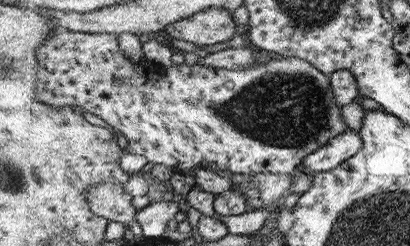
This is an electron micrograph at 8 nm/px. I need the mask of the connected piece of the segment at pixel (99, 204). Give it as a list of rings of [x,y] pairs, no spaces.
[[[102,183],[87,190],[87,200],[98,216],[129,224],[138,220],[140,210],[133,204],[133,196],[113,183]]]

